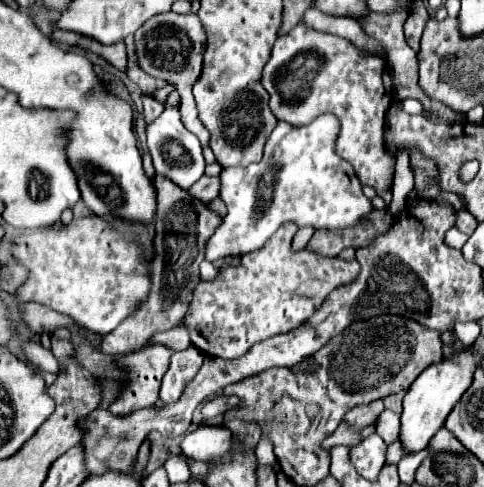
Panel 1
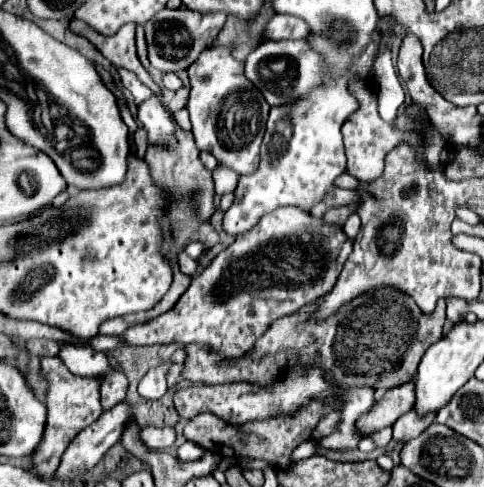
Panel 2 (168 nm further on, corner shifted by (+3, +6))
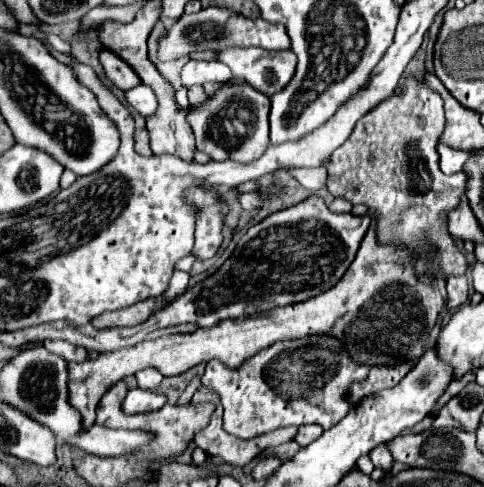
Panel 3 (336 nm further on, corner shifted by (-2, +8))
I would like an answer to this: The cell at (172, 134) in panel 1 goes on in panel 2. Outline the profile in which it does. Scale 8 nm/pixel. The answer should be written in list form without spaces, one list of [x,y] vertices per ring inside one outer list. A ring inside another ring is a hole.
[[[151,98],[149,102],[143,102],[139,106],[139,122],[147,130],[149,146],[161,146],[175,154],[179,144],[175,136],[177,124],[173,122],[169,110],[159,102],[159,98]]]

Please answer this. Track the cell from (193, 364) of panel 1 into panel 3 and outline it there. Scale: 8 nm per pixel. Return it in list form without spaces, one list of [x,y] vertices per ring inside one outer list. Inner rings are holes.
[[[144,368],[144,370],[136,372],[134,376],[136,376],[138,386],[144,390],[156,390],[158,384],[162,382],[162,374],[156,368]]]

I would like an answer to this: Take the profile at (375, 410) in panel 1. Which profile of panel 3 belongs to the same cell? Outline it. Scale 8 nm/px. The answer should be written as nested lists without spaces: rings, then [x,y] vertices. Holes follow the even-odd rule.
[[[310,424],[310,426],[300,426],[298,428],[298,434],[294,436],[294,440],[300,444],[300,446],[308,446],[310,442],[314,442],[324,430],[316,424]]]

